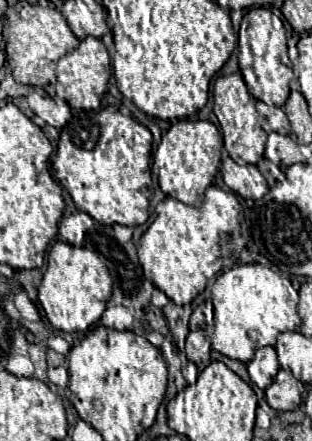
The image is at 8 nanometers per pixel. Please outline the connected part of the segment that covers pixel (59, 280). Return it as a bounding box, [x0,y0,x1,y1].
[39,241,111,333]

